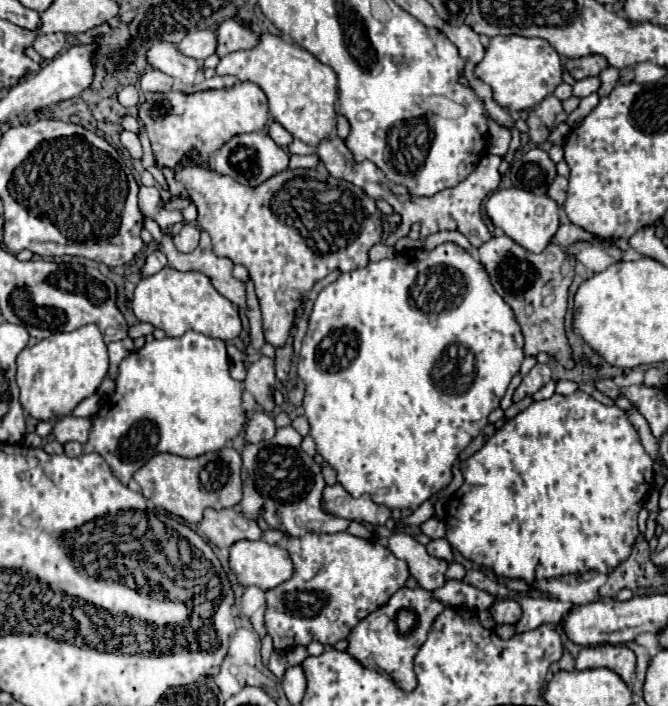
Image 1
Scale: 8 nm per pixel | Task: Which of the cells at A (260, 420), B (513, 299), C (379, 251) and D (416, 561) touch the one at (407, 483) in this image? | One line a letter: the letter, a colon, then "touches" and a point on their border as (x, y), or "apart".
A: apart
B: touches (503, 300)
C: touches (382, 259)
D: apart

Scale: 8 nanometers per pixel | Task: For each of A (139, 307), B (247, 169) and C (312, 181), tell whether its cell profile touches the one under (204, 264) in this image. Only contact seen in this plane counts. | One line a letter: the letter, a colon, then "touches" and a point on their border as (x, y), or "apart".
A: touches (209, 281)
B: apart
C: touches (212, 248)

